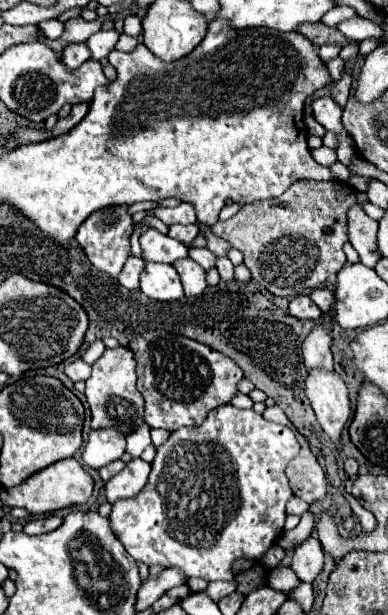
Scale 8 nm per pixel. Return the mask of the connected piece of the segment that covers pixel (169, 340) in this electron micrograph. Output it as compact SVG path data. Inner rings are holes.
M148 330L128 342L128 348L134 352L138 390L144 398L144 422L150 428L164 428L168 432L174 432L182 426L200 426L206 420L208 412L222 404L228 404L234 398L234 394L238 392L238 382L244 378L244 372L236 362L232 362L232 358L208 348L206 344L166 330Z

